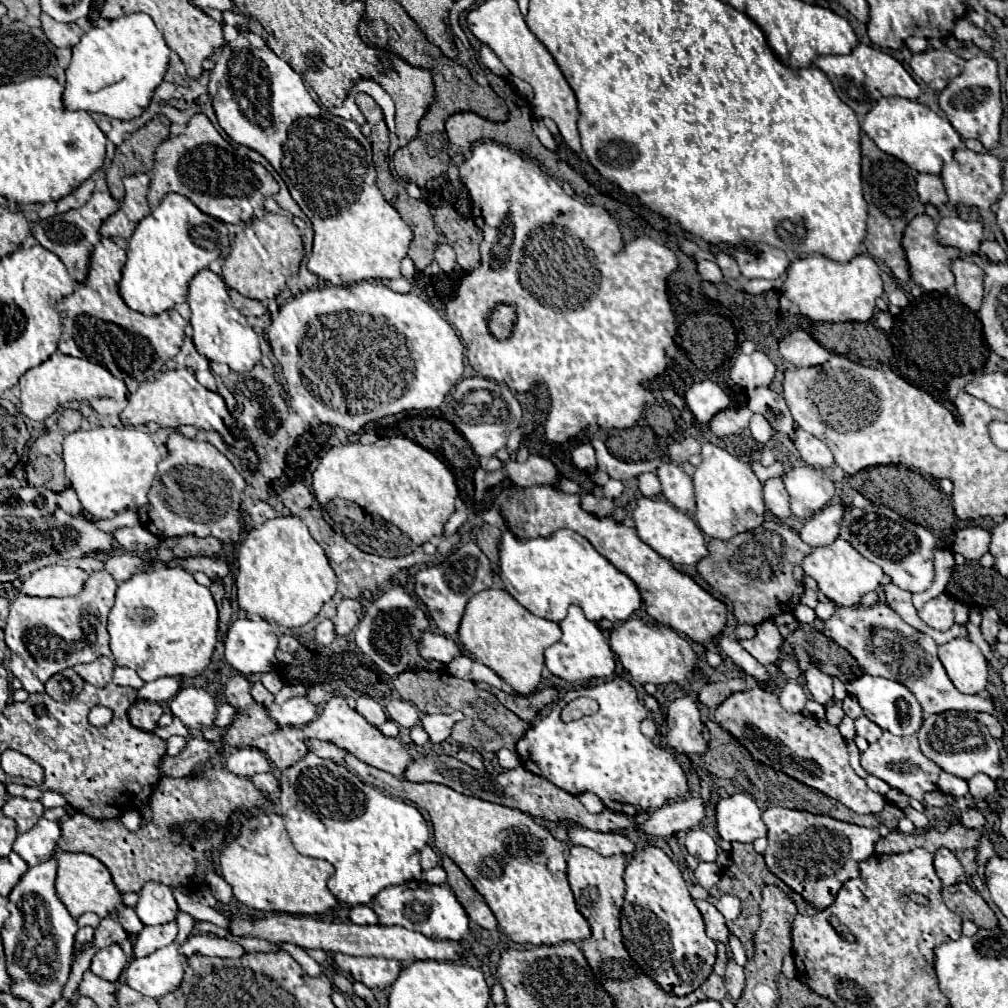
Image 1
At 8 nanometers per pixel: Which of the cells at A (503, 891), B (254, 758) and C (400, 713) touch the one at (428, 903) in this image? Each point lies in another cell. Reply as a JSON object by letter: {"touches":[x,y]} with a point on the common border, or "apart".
{"A":"apart","B":"apart","C":"apart"}

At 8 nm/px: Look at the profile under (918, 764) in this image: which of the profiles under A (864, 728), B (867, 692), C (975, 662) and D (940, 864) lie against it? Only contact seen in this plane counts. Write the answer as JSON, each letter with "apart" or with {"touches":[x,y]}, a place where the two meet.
{"A":{"touches":[877,738]},"B":{"touches":[898,735]},"C":"apart","D":"apart"}

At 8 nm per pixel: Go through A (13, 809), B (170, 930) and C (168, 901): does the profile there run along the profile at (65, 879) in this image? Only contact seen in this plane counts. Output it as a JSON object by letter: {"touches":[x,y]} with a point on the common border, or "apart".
{"A":"apart","B":{"touches":[139,932]},"C":{"touches":[138,917]}}

